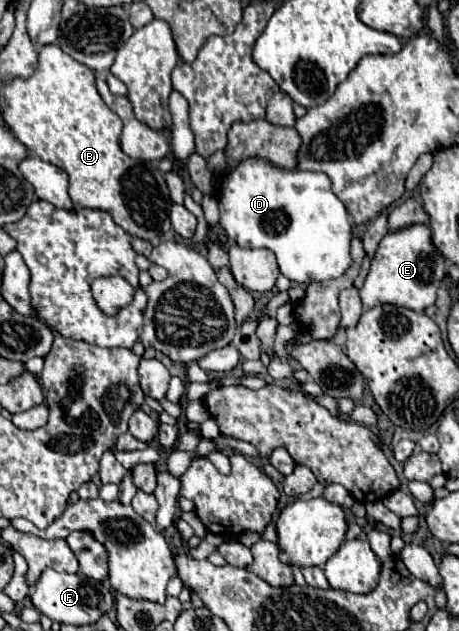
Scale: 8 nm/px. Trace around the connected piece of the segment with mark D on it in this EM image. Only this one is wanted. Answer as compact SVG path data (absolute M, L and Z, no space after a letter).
M247 159L223 177L223 191L219 193L219 225L227 237L241 247L267 247L275 253L281 273L299 283L309 285L313 281L329 281L341 277L351 265L351 219L345 205L331 189L331 179L325 173L309 171L283 171L269 165L265 159Z

